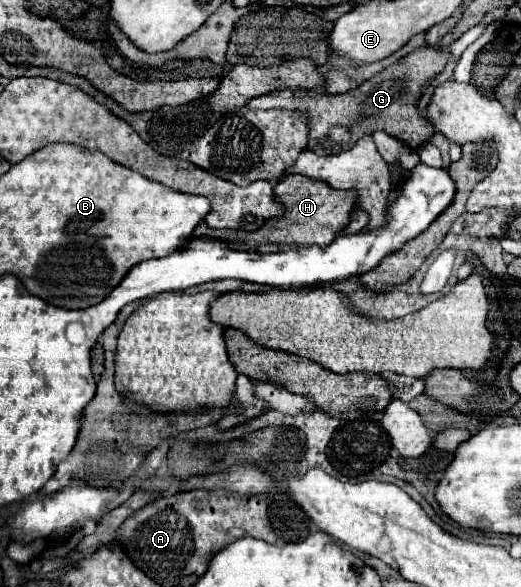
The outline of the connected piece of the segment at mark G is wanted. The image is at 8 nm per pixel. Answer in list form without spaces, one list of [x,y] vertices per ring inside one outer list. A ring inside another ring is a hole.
[[[421,46],[411,54],[403,56],[393,66],[385,68],[371,80],[365,80],[355,90],[343,94],[315,92],[315,90],[275,90],[263,94],[261,98],[253,98],[247,108],[289,108],[303,110],[309,116],[309,146],[317,154],[337,154],[339,150],[351,148],[363,134],[373,134],[383,130],[393,138],[399,138],[411,148],[423,146],[435,134],[435,126],[423,116],[419,110],[421,90],[429,86],[433,78],[437,78],[447,62],[451,60],[451,52],[441,50],[439,46]],[[341,128],[341,132],[333,132]]]

